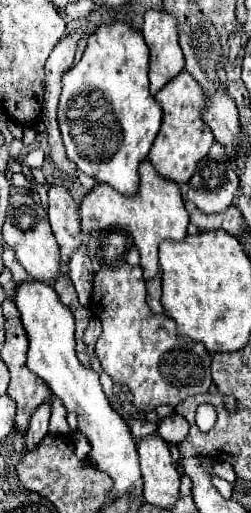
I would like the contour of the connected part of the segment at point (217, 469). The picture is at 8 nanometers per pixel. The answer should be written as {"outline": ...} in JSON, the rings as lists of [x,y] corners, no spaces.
{"outline":[[[215,462],[213,468],[211,468],[211,472],[215,476],[219,476],[219,478],[225,478],[229,482],[235,482],[235,472],[233,472],[233,466],[229,462]]]}

